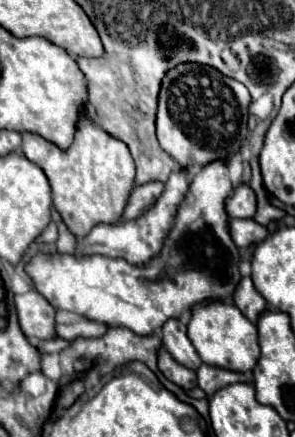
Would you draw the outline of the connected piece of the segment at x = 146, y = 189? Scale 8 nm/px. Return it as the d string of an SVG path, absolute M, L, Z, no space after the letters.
M153 181L153 183L145 183L141 187L135 187L131 197L129 197L129 203L127 203L127 209L123 213L123 219L135 219L135 215L143 215L143 211L147 211L147 207L153 207L155 205L155 199L159 199L159 195L163 193L163 183L159 181Z

